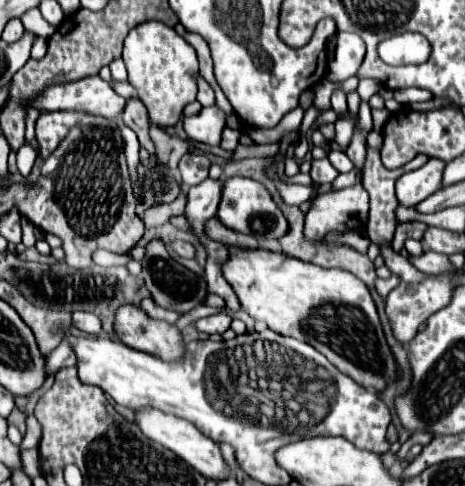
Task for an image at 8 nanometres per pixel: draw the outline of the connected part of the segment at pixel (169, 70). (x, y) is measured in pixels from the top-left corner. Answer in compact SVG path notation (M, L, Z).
M146 21L128 33L122 59L128 69L128 81L136 89L138 99L146 105L150 119L160 127L176 125L184 105L196 99L198 55L194 47L162 21Z

